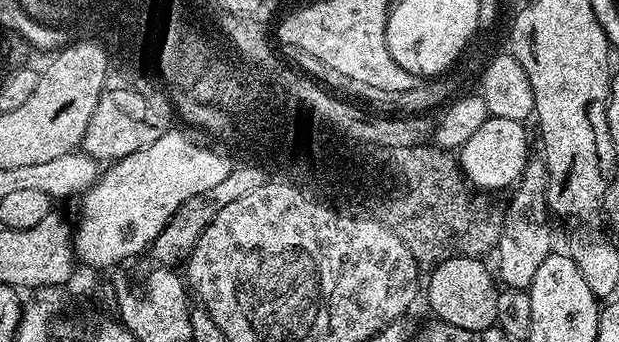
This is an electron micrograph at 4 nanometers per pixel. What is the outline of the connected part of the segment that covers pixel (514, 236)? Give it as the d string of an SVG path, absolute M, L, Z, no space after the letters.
M531 158L522 171L522 178L513 188L514 196L510 199L510 205L505 206L505 223L496 246L496 275L505 286L529 288L532 277L536 277L540 265L544 265L544 261L552 253L549 223L551 220L548 218L546 206L547 182L545 162L541 158Z

